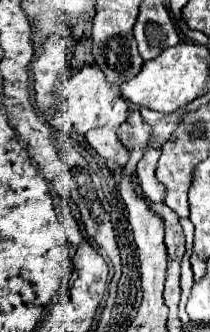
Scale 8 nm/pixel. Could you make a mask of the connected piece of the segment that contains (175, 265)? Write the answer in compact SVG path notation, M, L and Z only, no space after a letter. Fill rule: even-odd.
M145 198L145 200L151 208L151 212L155 212L165 222L165 246L169 252L169 282L173 282L169 292L179 294L179 262L185 254L185 236L183 236L179 218L163 202L153 202L149 198Z

